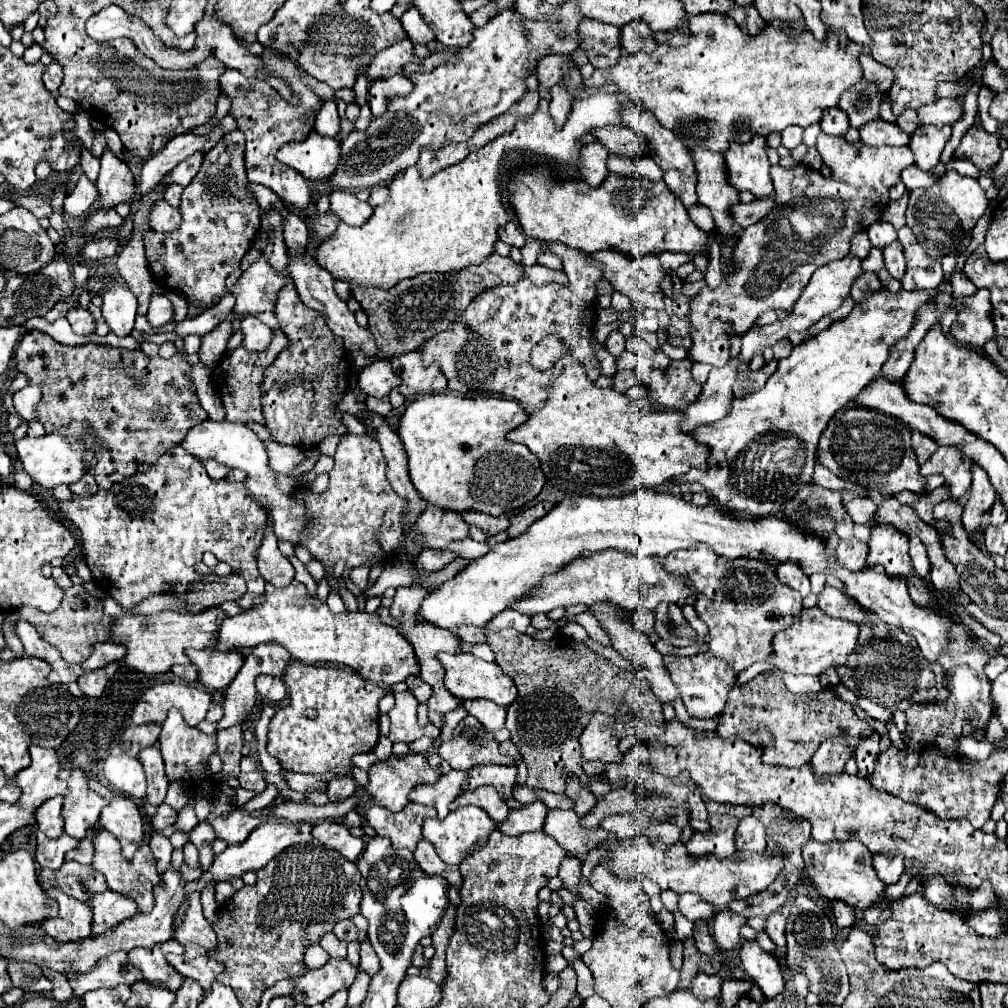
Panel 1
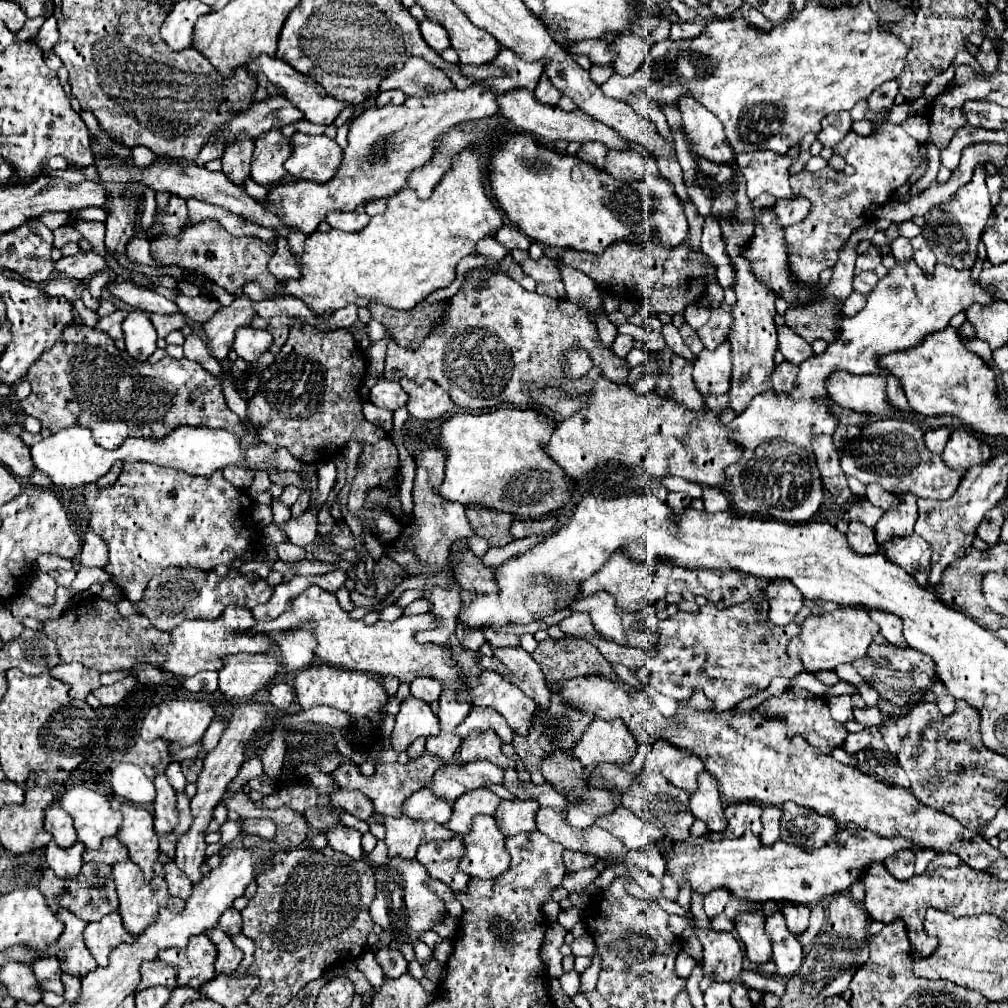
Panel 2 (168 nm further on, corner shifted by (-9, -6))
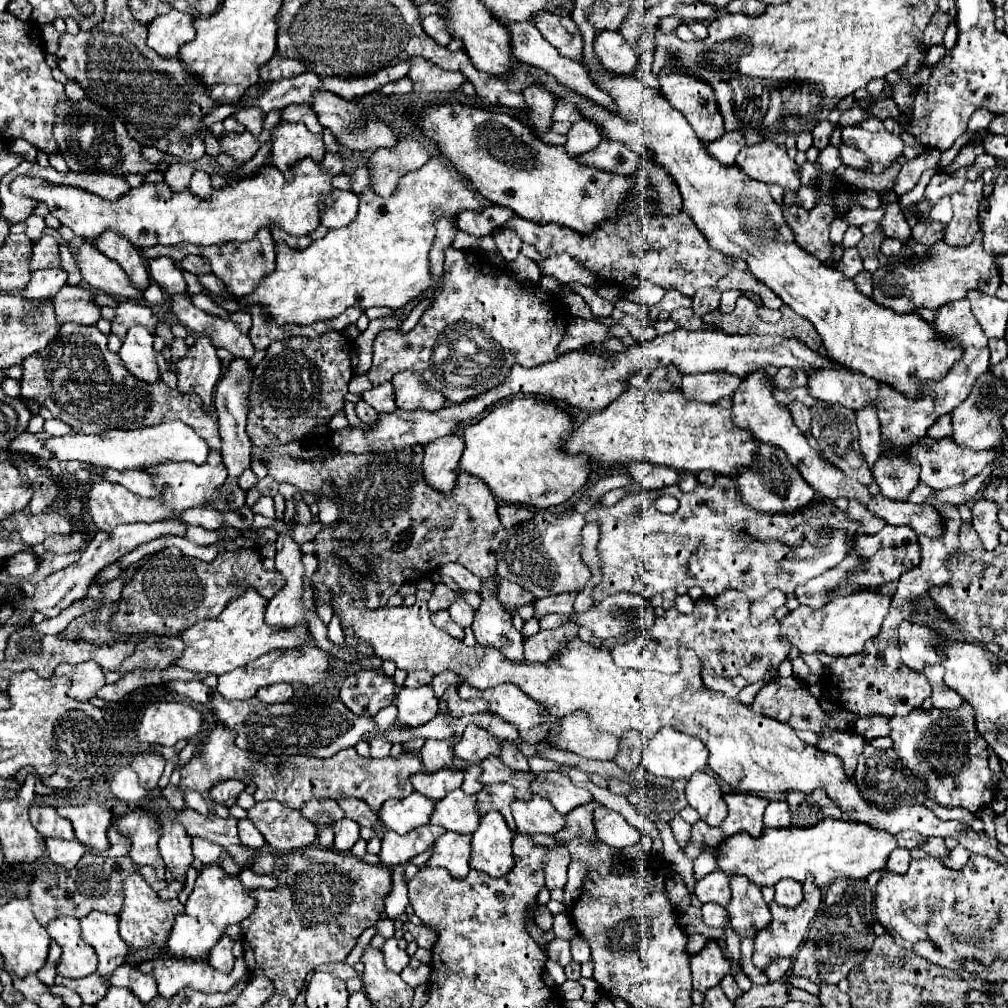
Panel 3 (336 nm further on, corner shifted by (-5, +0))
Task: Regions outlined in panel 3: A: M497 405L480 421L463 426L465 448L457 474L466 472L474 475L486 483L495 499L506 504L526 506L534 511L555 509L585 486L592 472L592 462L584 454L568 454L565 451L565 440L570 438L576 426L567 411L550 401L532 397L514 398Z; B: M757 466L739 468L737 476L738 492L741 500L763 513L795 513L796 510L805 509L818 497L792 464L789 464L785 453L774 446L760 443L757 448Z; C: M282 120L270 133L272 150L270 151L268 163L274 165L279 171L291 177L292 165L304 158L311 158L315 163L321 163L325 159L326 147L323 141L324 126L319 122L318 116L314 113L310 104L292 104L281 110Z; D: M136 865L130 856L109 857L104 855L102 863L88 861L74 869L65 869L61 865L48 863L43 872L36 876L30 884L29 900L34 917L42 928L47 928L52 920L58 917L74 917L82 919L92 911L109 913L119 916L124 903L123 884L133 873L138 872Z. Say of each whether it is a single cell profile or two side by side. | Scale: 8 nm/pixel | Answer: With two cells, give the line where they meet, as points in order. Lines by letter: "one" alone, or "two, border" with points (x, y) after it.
A: one
B: one
C: two, border (282, 120), (298, 121), (312, 132), (322, 135)
D: one

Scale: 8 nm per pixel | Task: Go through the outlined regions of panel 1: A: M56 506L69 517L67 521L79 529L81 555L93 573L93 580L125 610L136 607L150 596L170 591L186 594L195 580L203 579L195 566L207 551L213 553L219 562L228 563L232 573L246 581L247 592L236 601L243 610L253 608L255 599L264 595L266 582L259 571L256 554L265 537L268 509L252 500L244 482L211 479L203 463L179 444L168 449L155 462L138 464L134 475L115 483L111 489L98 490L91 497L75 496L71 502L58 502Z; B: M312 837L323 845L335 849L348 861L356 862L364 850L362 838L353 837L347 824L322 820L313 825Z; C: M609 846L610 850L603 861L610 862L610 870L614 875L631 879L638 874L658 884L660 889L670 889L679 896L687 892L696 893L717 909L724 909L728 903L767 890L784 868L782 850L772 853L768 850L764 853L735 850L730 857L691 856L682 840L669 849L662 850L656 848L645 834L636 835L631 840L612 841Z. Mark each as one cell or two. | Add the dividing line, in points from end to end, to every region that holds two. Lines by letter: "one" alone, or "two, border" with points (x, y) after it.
A: one
B: one
C: one

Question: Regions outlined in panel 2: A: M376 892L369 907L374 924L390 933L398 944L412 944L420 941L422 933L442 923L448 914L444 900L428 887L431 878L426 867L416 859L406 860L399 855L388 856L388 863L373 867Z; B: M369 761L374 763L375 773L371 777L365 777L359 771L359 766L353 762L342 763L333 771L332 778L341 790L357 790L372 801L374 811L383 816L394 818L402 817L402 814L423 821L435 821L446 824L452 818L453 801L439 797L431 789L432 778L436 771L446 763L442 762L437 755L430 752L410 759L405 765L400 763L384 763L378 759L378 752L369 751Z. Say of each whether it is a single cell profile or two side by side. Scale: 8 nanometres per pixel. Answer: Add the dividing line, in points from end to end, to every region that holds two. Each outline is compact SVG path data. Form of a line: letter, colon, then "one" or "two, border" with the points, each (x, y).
A: one
B: two, border (430, 786), (423, 786), (416, 790), (403, 803), (403, 813)

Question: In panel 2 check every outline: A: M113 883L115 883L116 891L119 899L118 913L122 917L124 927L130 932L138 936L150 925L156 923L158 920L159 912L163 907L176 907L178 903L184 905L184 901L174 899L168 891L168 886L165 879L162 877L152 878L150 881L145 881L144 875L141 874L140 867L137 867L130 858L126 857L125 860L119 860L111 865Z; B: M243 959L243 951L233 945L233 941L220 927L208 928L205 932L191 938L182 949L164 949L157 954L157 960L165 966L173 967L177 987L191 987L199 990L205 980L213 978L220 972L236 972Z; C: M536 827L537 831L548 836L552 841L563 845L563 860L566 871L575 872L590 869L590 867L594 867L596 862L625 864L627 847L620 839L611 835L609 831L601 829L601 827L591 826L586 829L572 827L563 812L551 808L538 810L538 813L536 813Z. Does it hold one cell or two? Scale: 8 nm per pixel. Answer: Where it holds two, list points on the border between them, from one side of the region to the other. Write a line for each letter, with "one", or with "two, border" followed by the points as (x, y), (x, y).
A: one
B: two, border (205, 932), (204, 934), (215, 947), (214, 969), (217, 973)
C: two, border (564, 850), (568, 849), (590, 854), (599, 861)

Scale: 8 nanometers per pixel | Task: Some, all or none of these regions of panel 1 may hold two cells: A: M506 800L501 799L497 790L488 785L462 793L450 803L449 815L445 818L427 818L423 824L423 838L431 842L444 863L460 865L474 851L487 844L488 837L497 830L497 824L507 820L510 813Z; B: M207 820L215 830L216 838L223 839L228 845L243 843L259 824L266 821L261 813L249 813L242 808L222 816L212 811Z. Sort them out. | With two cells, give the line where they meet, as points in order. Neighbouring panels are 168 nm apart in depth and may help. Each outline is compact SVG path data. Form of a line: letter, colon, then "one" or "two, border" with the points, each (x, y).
A: two, border (450, 812), (463, 805), (472, 804), (480, 806), (496, 824)
B: one

